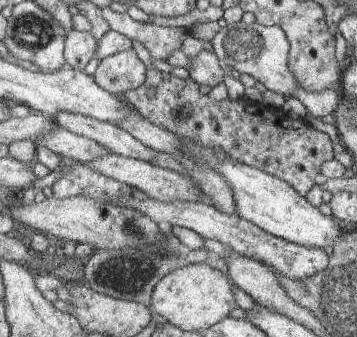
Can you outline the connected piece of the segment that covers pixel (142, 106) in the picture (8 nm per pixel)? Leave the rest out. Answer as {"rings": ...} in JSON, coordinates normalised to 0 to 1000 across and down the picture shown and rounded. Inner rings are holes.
{"rings":[[[423,199],[409,214],[406,243],[378,267],[350,273],[342,291],[429,368],[454,374],[518,415],[560,421],[580,445],[625,445],[625,457],[655,469],[658,481],[678,481],[779,522],[824,552],[838,576],[860,582],[866,564],[882,552],[882,522],[905,516],[902,493],[933,475],[938,457],[933,418],[916,395],[882,386],[882,374],[871,374],[871,362],[852,359],[849,350],[815,350],[815,338],[798,335],[787,320],[773,323],[770,315],[711,306],[681,288],[655,297],[639,291],[625,300],[591,297],[583,279],[557,273],[560,252],[535,226],[499,231]],[[423,261],[440,261],[434,291],[417,285]]]}

